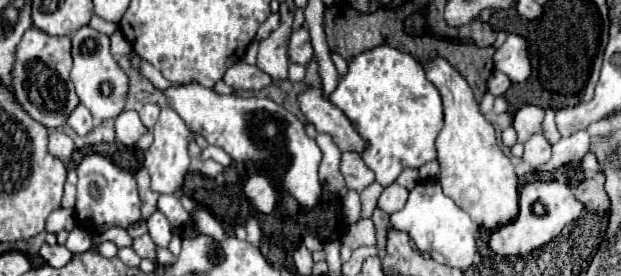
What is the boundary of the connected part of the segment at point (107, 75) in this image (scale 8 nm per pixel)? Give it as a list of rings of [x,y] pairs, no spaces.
[[[85,25],[71,35],[71,41],[73,41],[71,81],[75,85],[75,91],[81,99],[81,103],[91,111],[91,115],[95,119],[101,119],[101,121],[115,119],[125,107],[127,91],[129,91],[129,77],[111,55],[109,37],[105,33],[95,31],[93,27]]]

